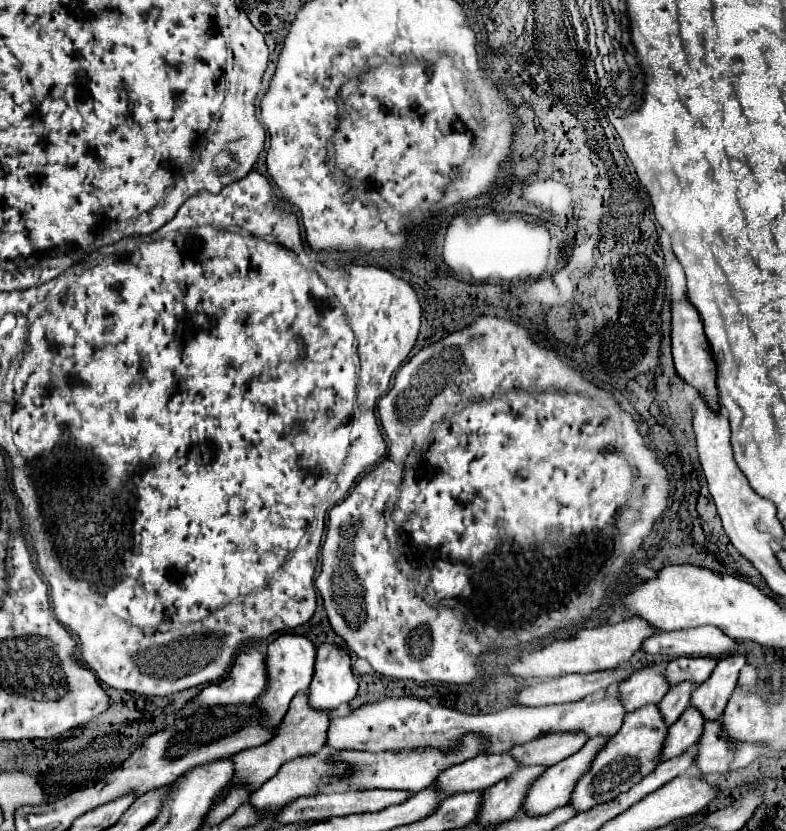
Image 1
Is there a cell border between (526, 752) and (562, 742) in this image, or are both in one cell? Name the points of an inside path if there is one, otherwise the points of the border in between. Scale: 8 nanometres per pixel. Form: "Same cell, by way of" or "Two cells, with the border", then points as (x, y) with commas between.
Same cell, by way of (544, 746)

